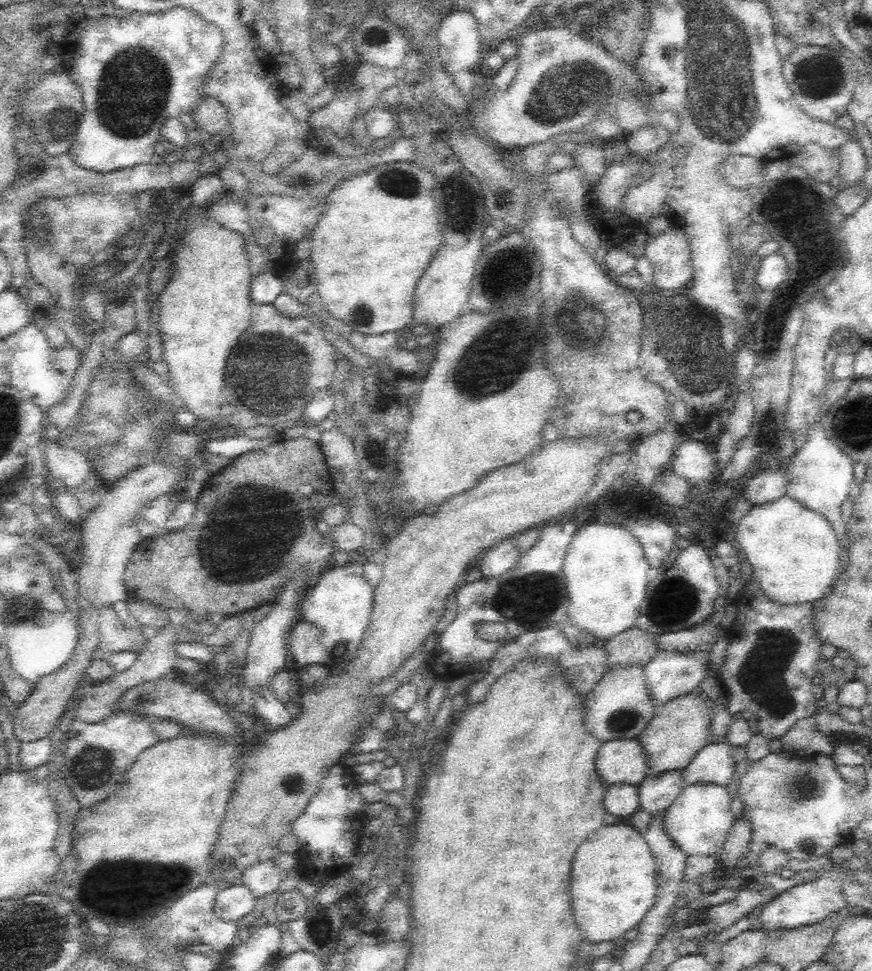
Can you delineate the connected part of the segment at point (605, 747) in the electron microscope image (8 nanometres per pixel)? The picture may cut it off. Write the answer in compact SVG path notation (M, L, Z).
M635 739L603 742L596 756L596 771L606 786L611 784L639 785L647 778L647 756Z

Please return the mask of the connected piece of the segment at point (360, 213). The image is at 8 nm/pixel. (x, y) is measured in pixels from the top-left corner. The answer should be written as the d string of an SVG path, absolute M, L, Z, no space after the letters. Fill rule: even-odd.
M394 161L391 163L370 166L370 168L362 171L356 176L346 177L342 179L338 186L334 187L324 198L322 202L320 222L318 226L314 227L310 236L311 253L309 260L316 268L315 278L318 280L316 300L318 300L322 307L328 313L328 317L333 321L342 322L352 331L364 335L378 335L383 333L394 333L396 330L404 329L413 323L413 308L414 300L414 284L418 284L424 268L430 264L432 258L436 256L436 252L440 250L442 244L442 230L440 230L440 222L438 222L438 211L436 211L436 203L432 197L432 190L434 189L435 180L432 173L420 167L418 163L408 161Z

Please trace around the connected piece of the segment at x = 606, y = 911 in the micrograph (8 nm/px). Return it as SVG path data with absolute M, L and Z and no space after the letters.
M626 824L602 825L576 850L572 860L572 910L586 942L624 936L654 904L658 884L656 863L642 833Z

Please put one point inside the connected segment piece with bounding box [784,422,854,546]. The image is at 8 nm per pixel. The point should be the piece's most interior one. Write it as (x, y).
(819, 475)

